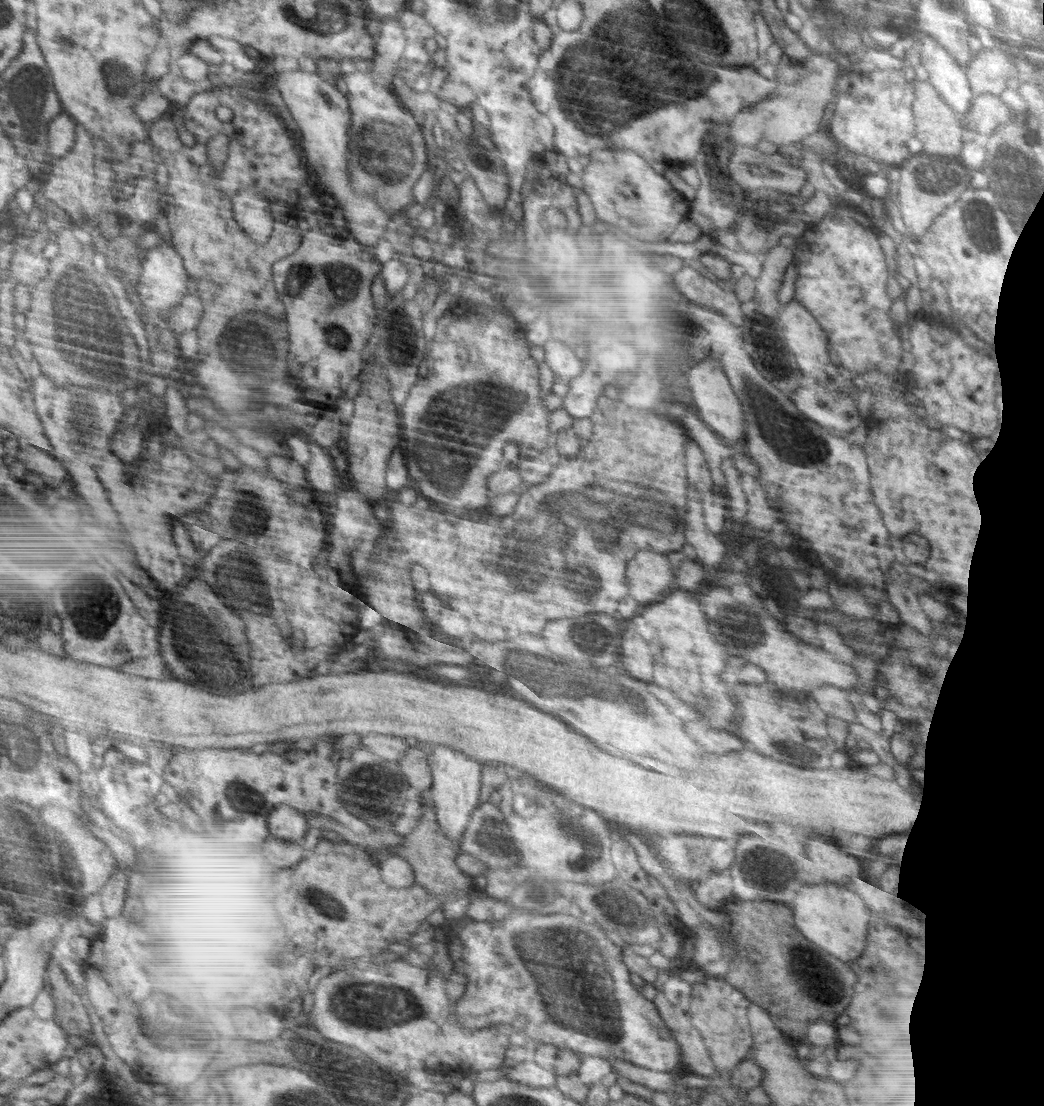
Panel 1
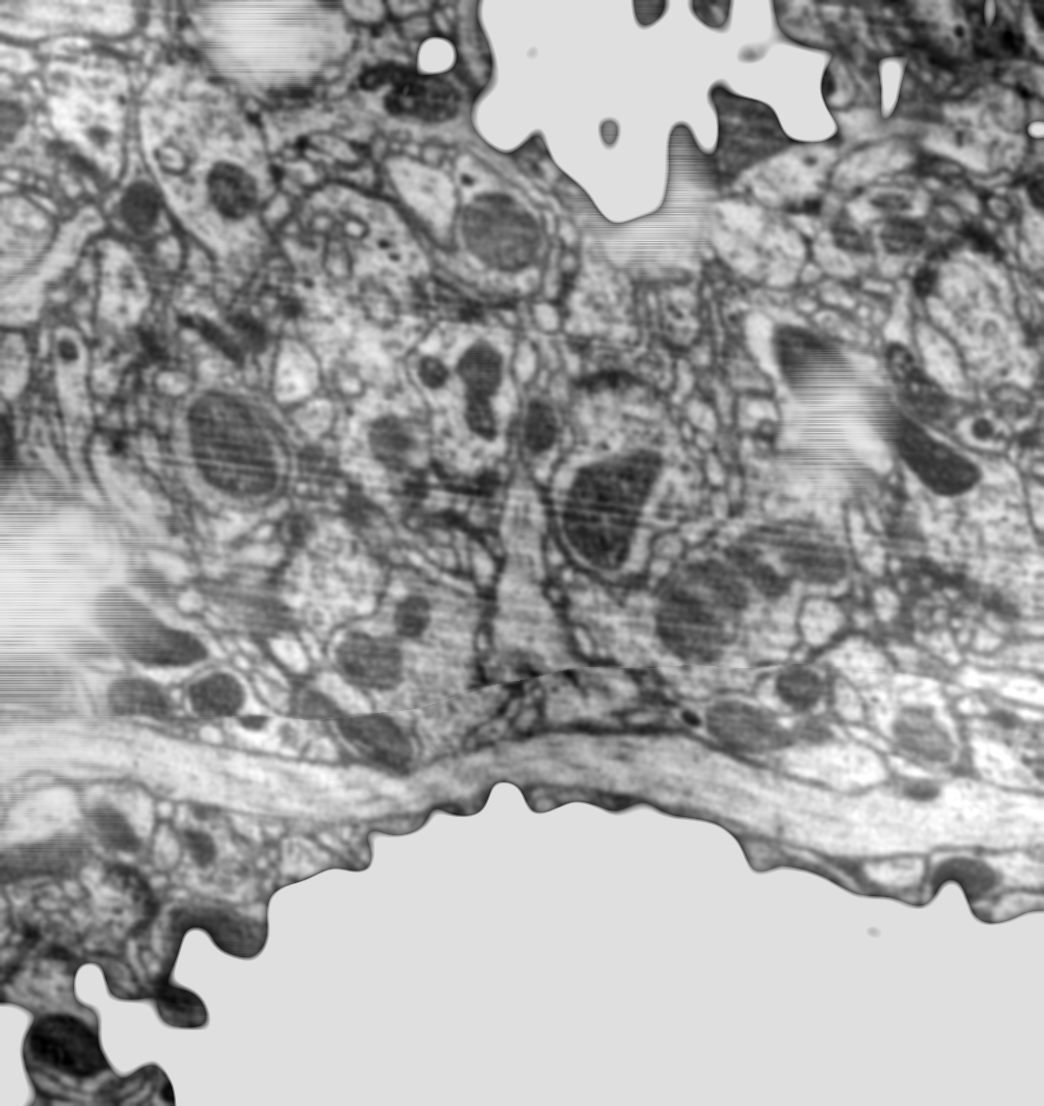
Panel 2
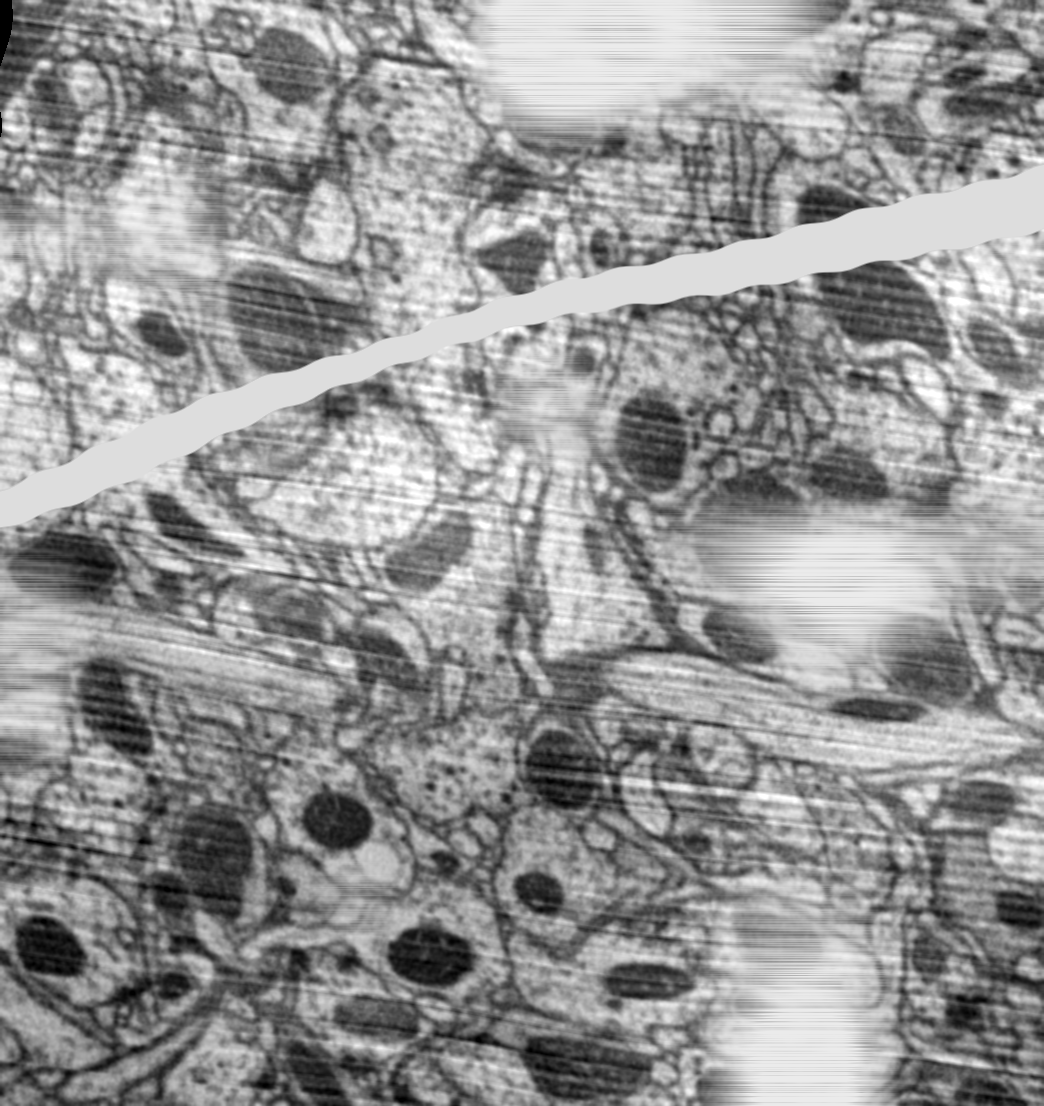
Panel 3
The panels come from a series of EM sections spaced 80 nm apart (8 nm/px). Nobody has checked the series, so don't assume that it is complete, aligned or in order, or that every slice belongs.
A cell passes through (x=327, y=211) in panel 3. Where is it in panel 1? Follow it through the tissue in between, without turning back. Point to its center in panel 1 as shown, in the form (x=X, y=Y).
(x=163, y=281)

